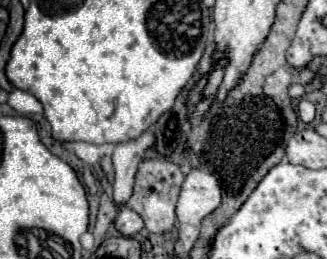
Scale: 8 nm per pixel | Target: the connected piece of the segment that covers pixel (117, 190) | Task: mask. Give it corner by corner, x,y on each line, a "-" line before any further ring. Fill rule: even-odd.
144,132
140,138
124,144
116,144
112,154
114,164
114,186
112,186
112,200
114,204
126,204
126,200
132,196
134,190
134,176
138,170
138,164
142,162
142,156
146,148
154,144
154,134

